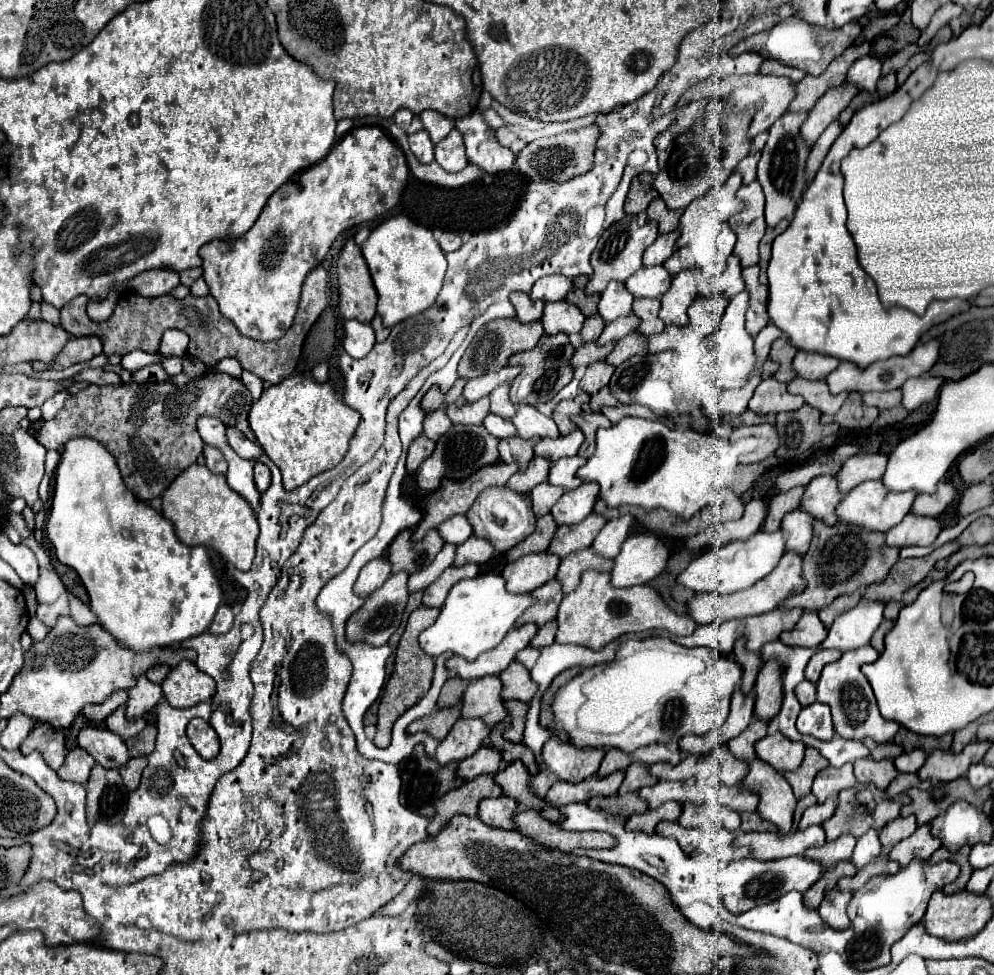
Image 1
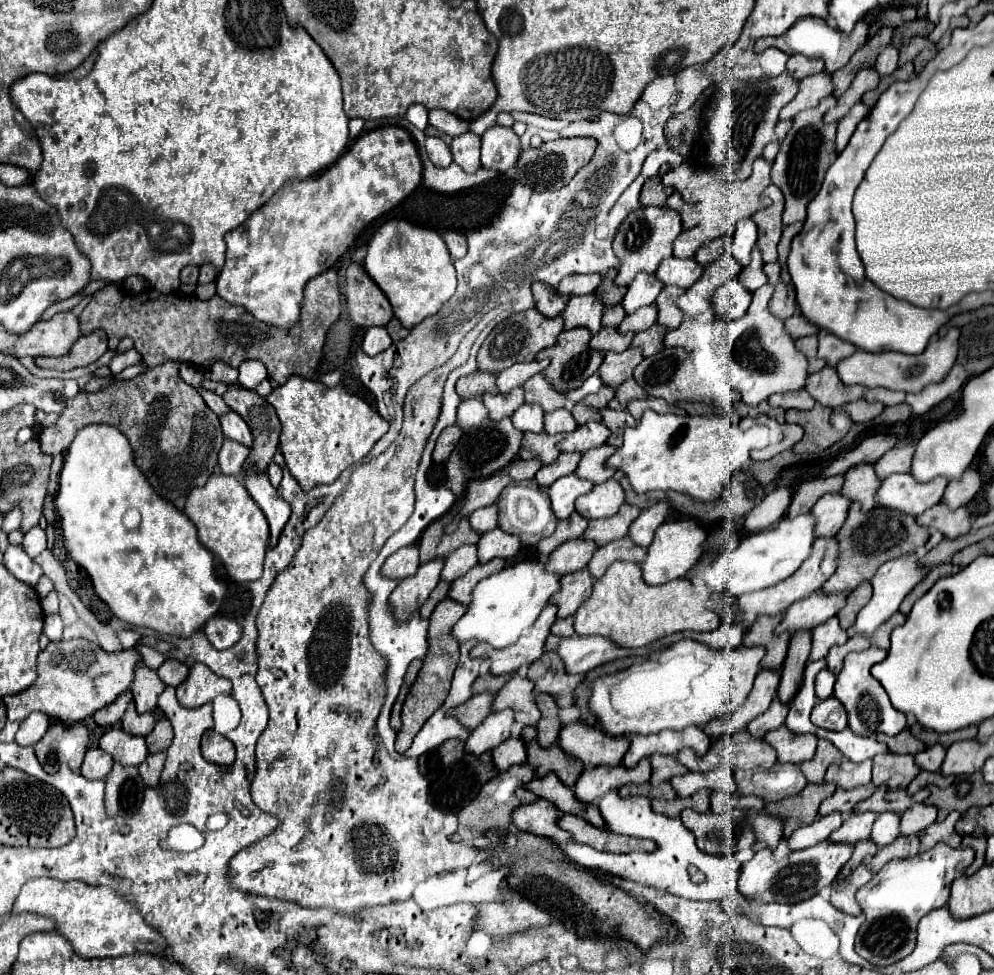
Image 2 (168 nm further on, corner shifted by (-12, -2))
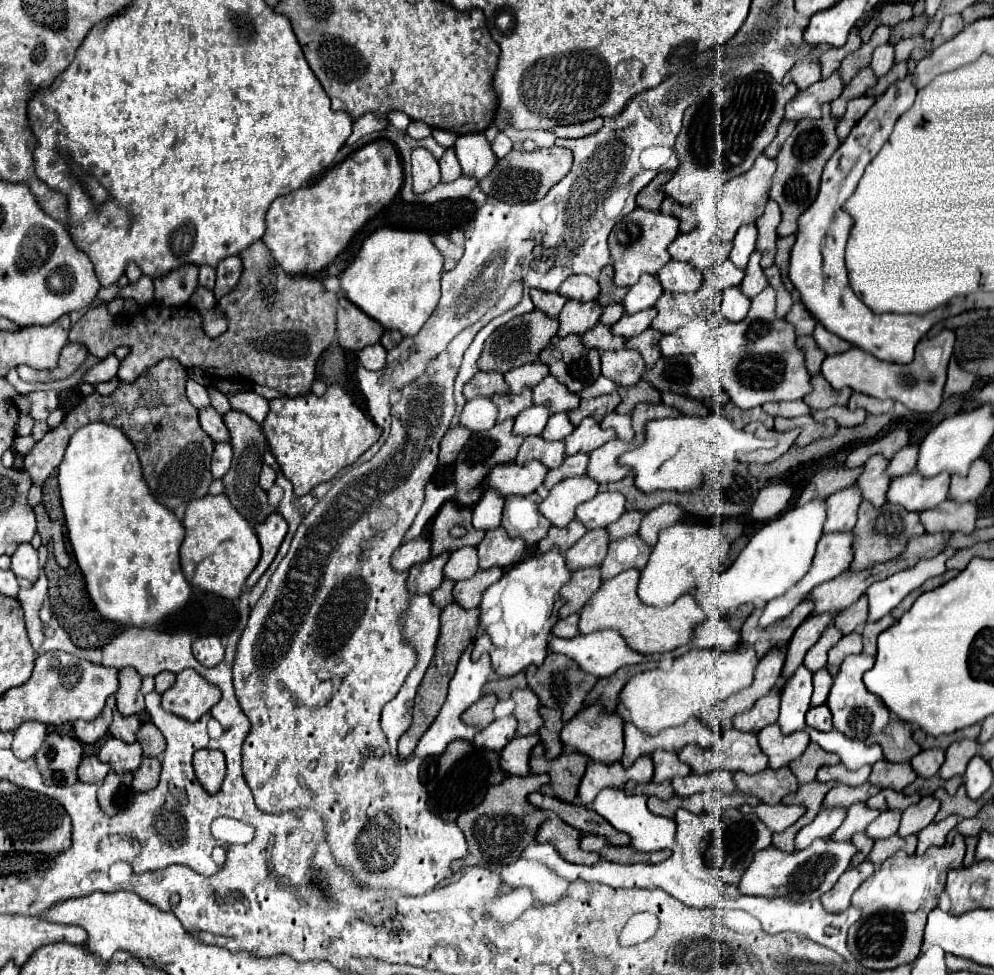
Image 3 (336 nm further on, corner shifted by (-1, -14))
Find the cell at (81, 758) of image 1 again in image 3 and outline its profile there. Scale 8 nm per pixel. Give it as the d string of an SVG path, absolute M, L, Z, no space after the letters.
M91 755L91 757L85 757L81 761L79 781L83 781L83 783L101 783L109 771L111 771L111 767L107 763L103 763L95 755Z

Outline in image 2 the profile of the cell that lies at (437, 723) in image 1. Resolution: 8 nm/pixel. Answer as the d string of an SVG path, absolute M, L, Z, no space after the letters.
M480 693L480 695L474 695L470 697L468 701L464 701L462 705L454 707L452 711L448 711L450 717L456 717L458 723L468 729L468 731L474 731L482 721L484 717L490 715L490 705L492 705L492 695L490 693Z

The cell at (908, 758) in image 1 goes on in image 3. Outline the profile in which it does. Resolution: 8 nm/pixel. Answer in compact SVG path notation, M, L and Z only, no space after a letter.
M925 749L911 759L911 765L917 771L917 775L933 777L939 771L939 767L943 765L943 761L945 761L943 749Z

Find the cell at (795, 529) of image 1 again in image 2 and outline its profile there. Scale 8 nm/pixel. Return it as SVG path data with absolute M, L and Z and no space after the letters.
M828 493L820 501L816 501L816 505L810 509L812 517L816 519L814 535L834 537L846 519L848 507L848 499L844 499L840 493Z

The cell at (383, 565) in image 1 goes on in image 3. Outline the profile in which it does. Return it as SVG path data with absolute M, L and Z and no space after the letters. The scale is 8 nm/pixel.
M417 537L411 541L405 541L395 553L393 553L393 569L405 571L411 569L415 563L423 563L431 557L431 541L427 537Z

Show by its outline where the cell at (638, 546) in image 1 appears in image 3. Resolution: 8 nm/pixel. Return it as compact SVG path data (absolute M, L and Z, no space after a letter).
M675 523L661 531L657 545L653 547L651 559L641 571L639 597L645 605L671 605L681 595L695 591L695 579L703 573L719 575L725 571L731 543L719 527L695 525L695 523Z

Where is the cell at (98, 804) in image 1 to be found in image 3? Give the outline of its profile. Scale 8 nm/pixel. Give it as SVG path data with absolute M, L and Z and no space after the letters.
M109 771L105 781L99 785L99 805L105 813L115 815L133 801L135 791L131 787L131 781L133 781L131 773Z

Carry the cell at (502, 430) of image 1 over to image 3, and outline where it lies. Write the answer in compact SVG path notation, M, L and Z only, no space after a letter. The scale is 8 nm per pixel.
M531 405L529 409L521 411L517 417L515 417L515 427L513 427L513 433L515 435L541 435L543 427L547 425L547 419L549 419L549 407L543 407L543 405Z

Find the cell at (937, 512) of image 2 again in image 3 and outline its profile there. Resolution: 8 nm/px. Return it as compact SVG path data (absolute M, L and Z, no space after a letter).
M945 499L941 505L933 509L925 509L921 513L921 523L925 523L927 533L937 533L937 531L961 531L961 533L971 533L975 529L977 521L977 503L957 503L953 499Z

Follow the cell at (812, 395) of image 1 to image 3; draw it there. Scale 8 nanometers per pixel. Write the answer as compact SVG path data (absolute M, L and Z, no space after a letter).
M823 375L811 377L811 385L813 385L813 391L809 395L805 395L805 403L809 403L809 407L813 411L827 409L831 405L847 405L849 395L853 393L849 387L845 387L841 391L835 391Z

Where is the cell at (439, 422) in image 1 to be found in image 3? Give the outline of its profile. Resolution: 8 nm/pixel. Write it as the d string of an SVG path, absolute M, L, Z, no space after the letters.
M489 397L469 399L461 411L459 423L471 431L489 431L497 423L497 407Z

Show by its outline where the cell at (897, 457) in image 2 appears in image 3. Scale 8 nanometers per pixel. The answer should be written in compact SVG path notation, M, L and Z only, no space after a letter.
M905 445L901 451L897 451L897 455L891 459L891 463L887 467L889 475L891 477L899 477L899 475L907 475L907 473L915 471L917 453L919 453L917 445Z

